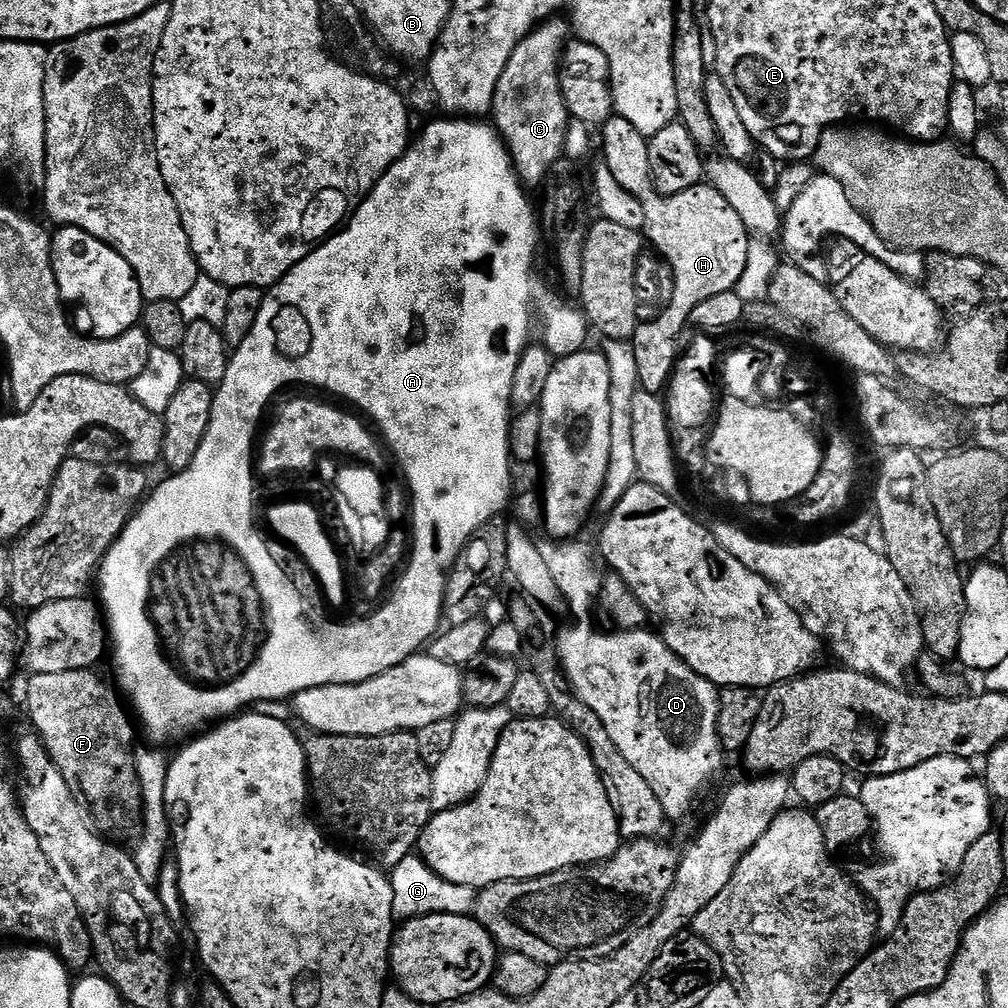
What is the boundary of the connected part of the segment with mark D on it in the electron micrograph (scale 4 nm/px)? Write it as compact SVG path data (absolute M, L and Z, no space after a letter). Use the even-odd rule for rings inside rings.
M584 620L580 624L580 633L576 633L574 629L568 628L560 636L560 641L554 644L556 654L560 658L560 666L568 682L572 686L572 691L576 693L576 697L580 699L586 706L590 706L590 710L594 710L594 714L598 714L598 718L602 718L602 726L606 726L606 730L610 733L610 739L614 741L614 746L618 746L618 751L630 761L630 766L634 766L634 770L638 770L638 774L642 774L642 778L646 778L646 783L653 788L654 794L658 794L658 802L662 802L662 806L666 810L669 818L676 816L684 816L692 808L692 803L696 800L696 795L715 778L720 772L720 767L724 764L726 753L724 747L720 745L720 735L716 727L718 726L718 706L720 705L720 692L717 685L711 684L706 678L702 678L690 666L686 666L686 662L682 658L678 658L678 654L674 654L674 650L670 650L670 646L664 640L663 635L656 636L649 630L641 630L638 632L622 632L619 630L611 630L612 632L596 632L596 628L590 621Z

